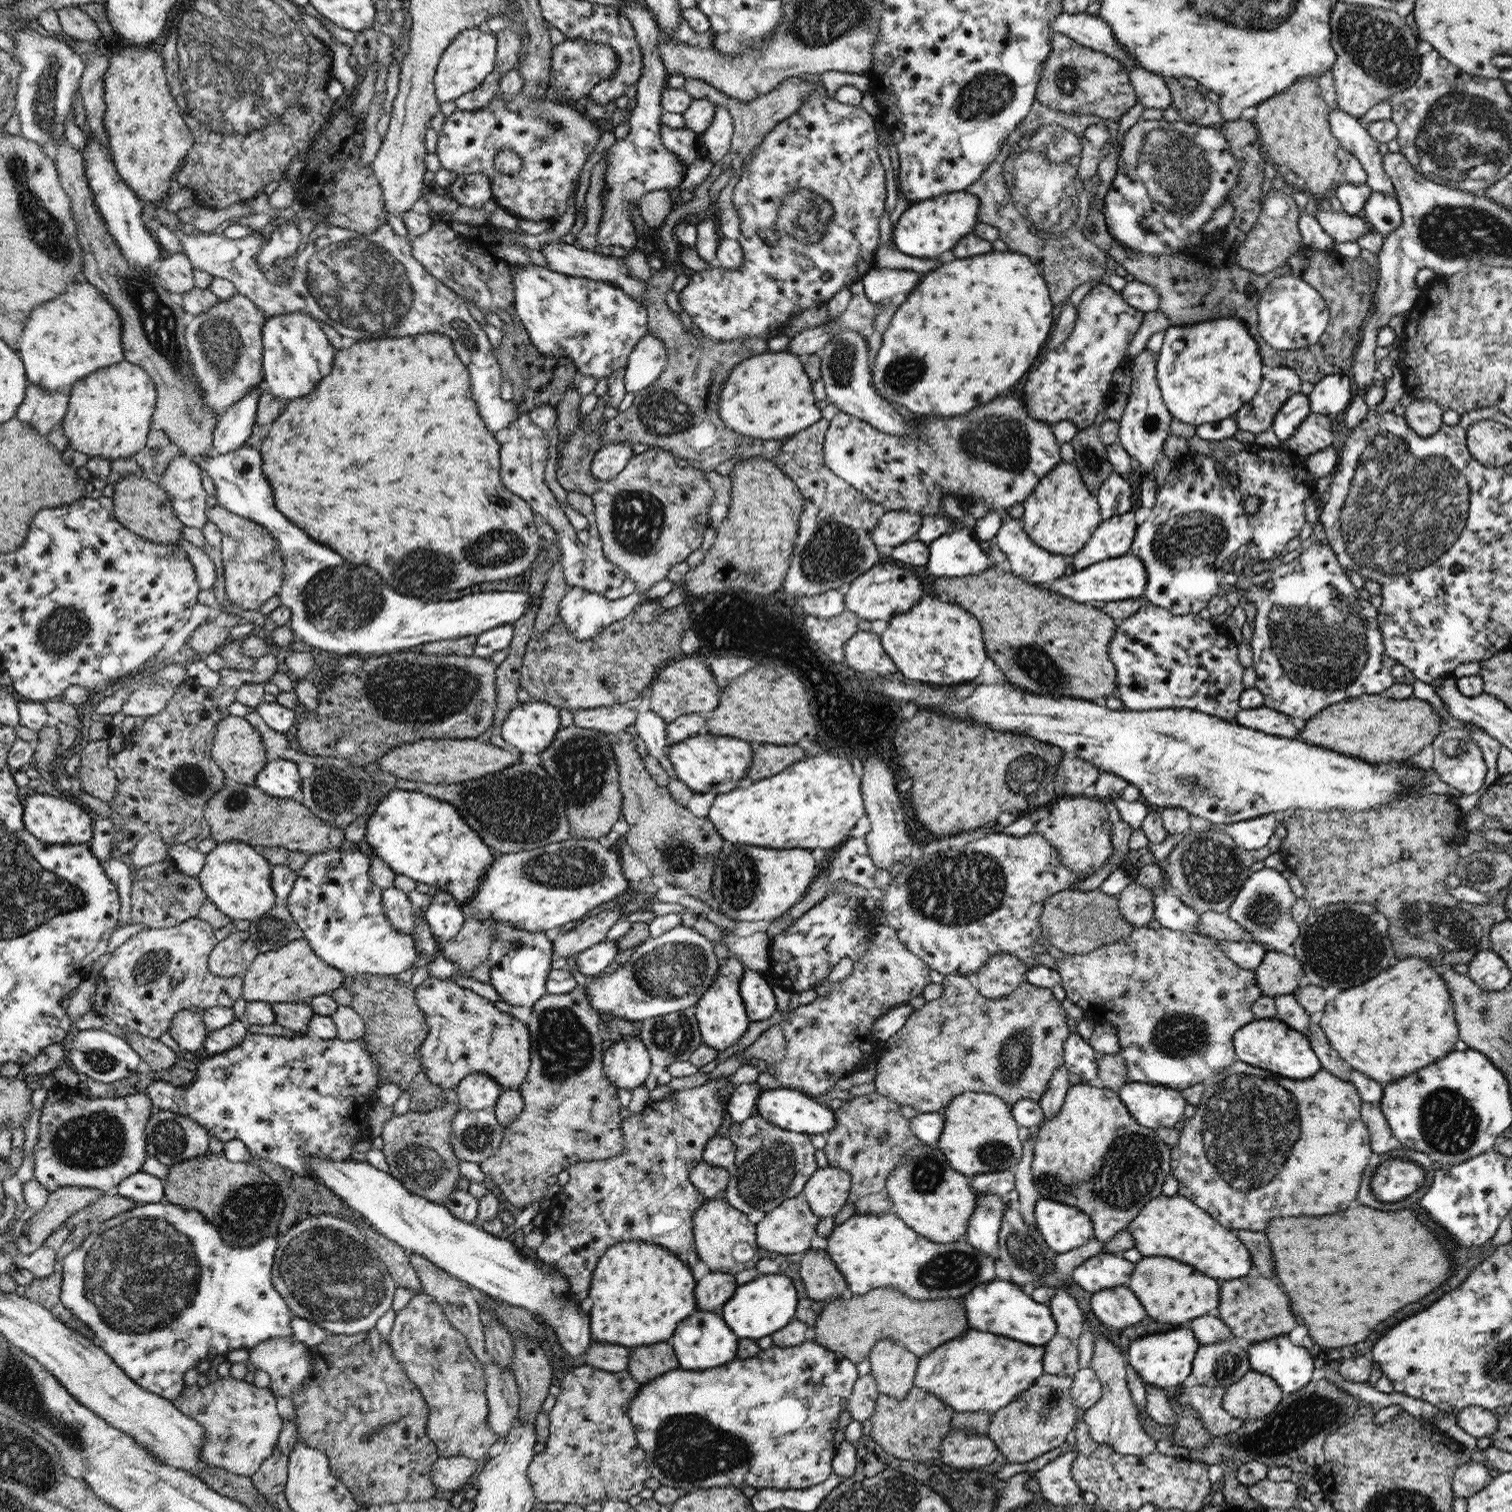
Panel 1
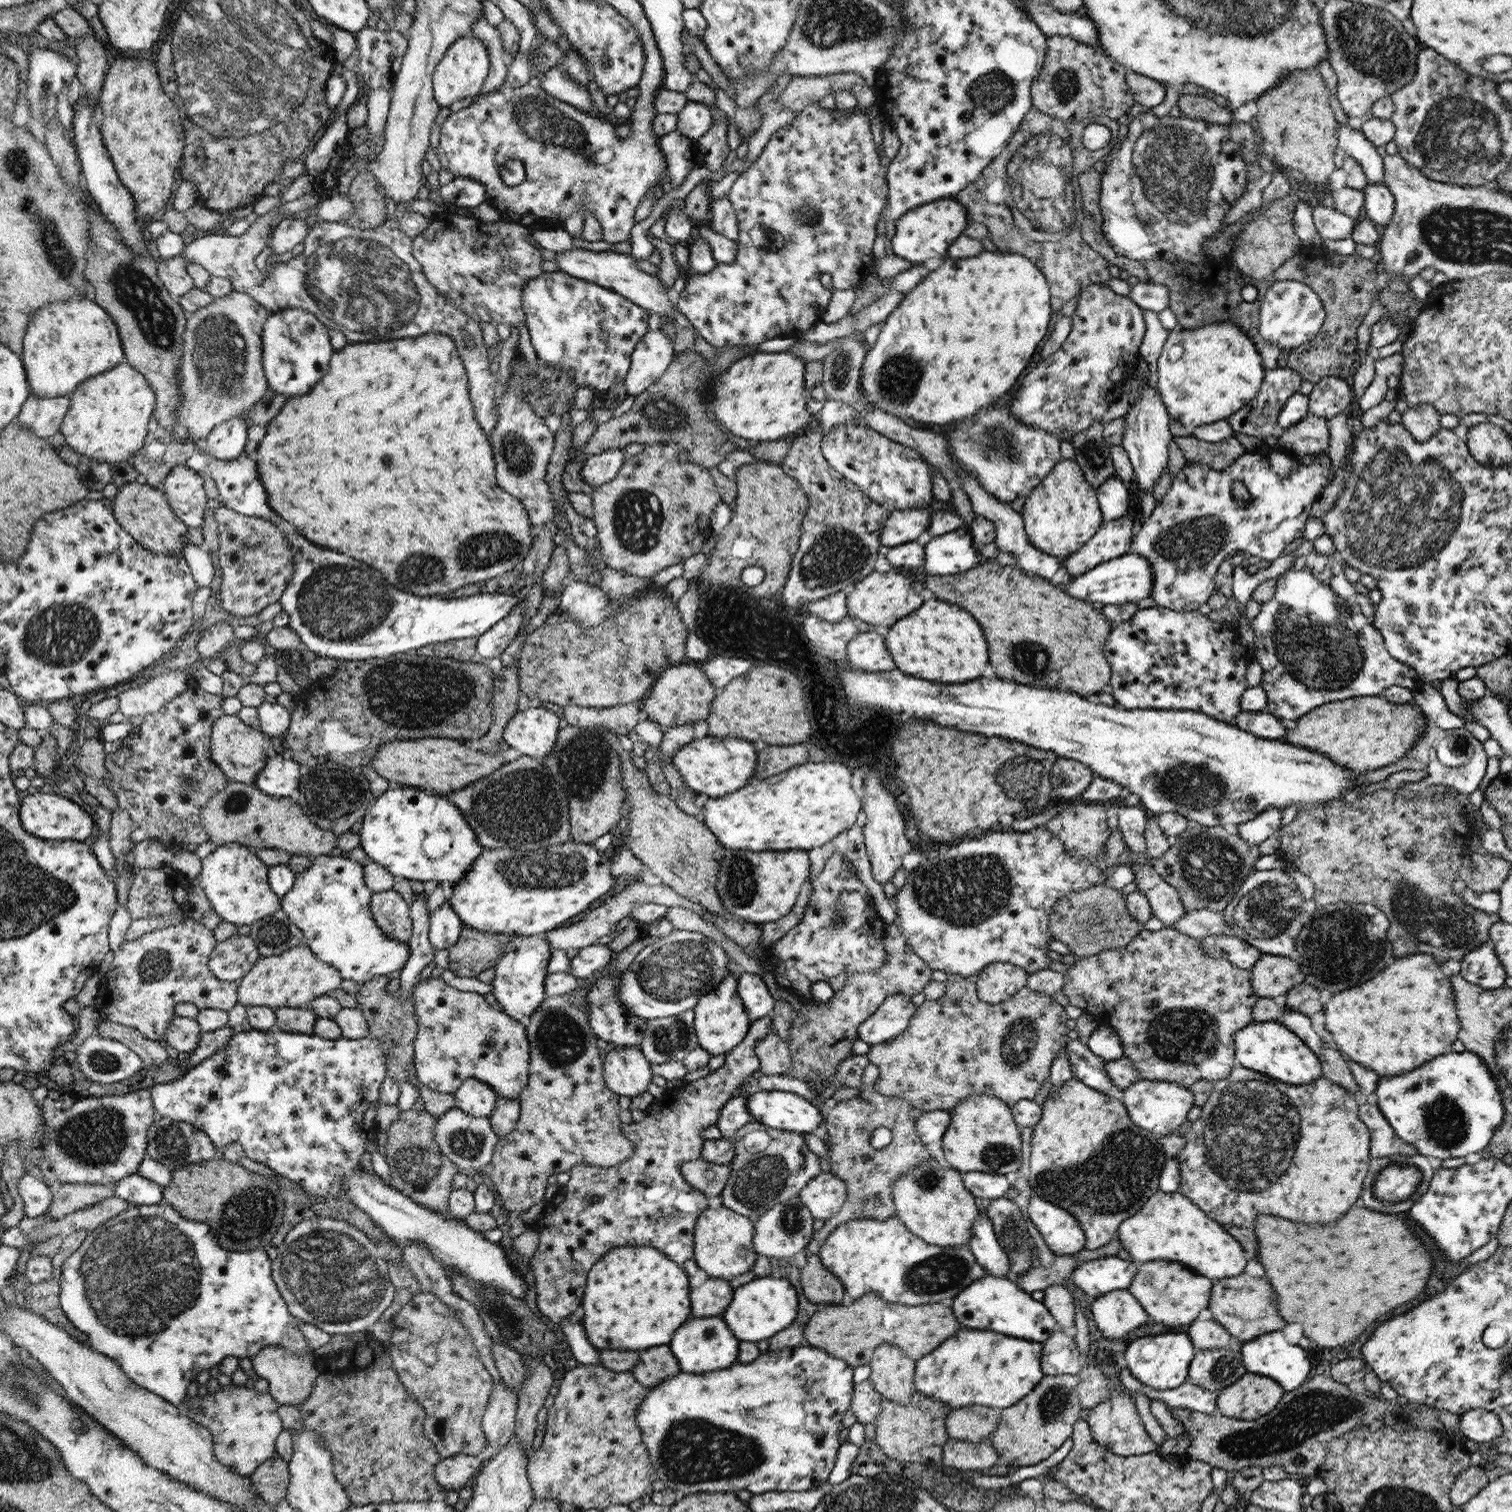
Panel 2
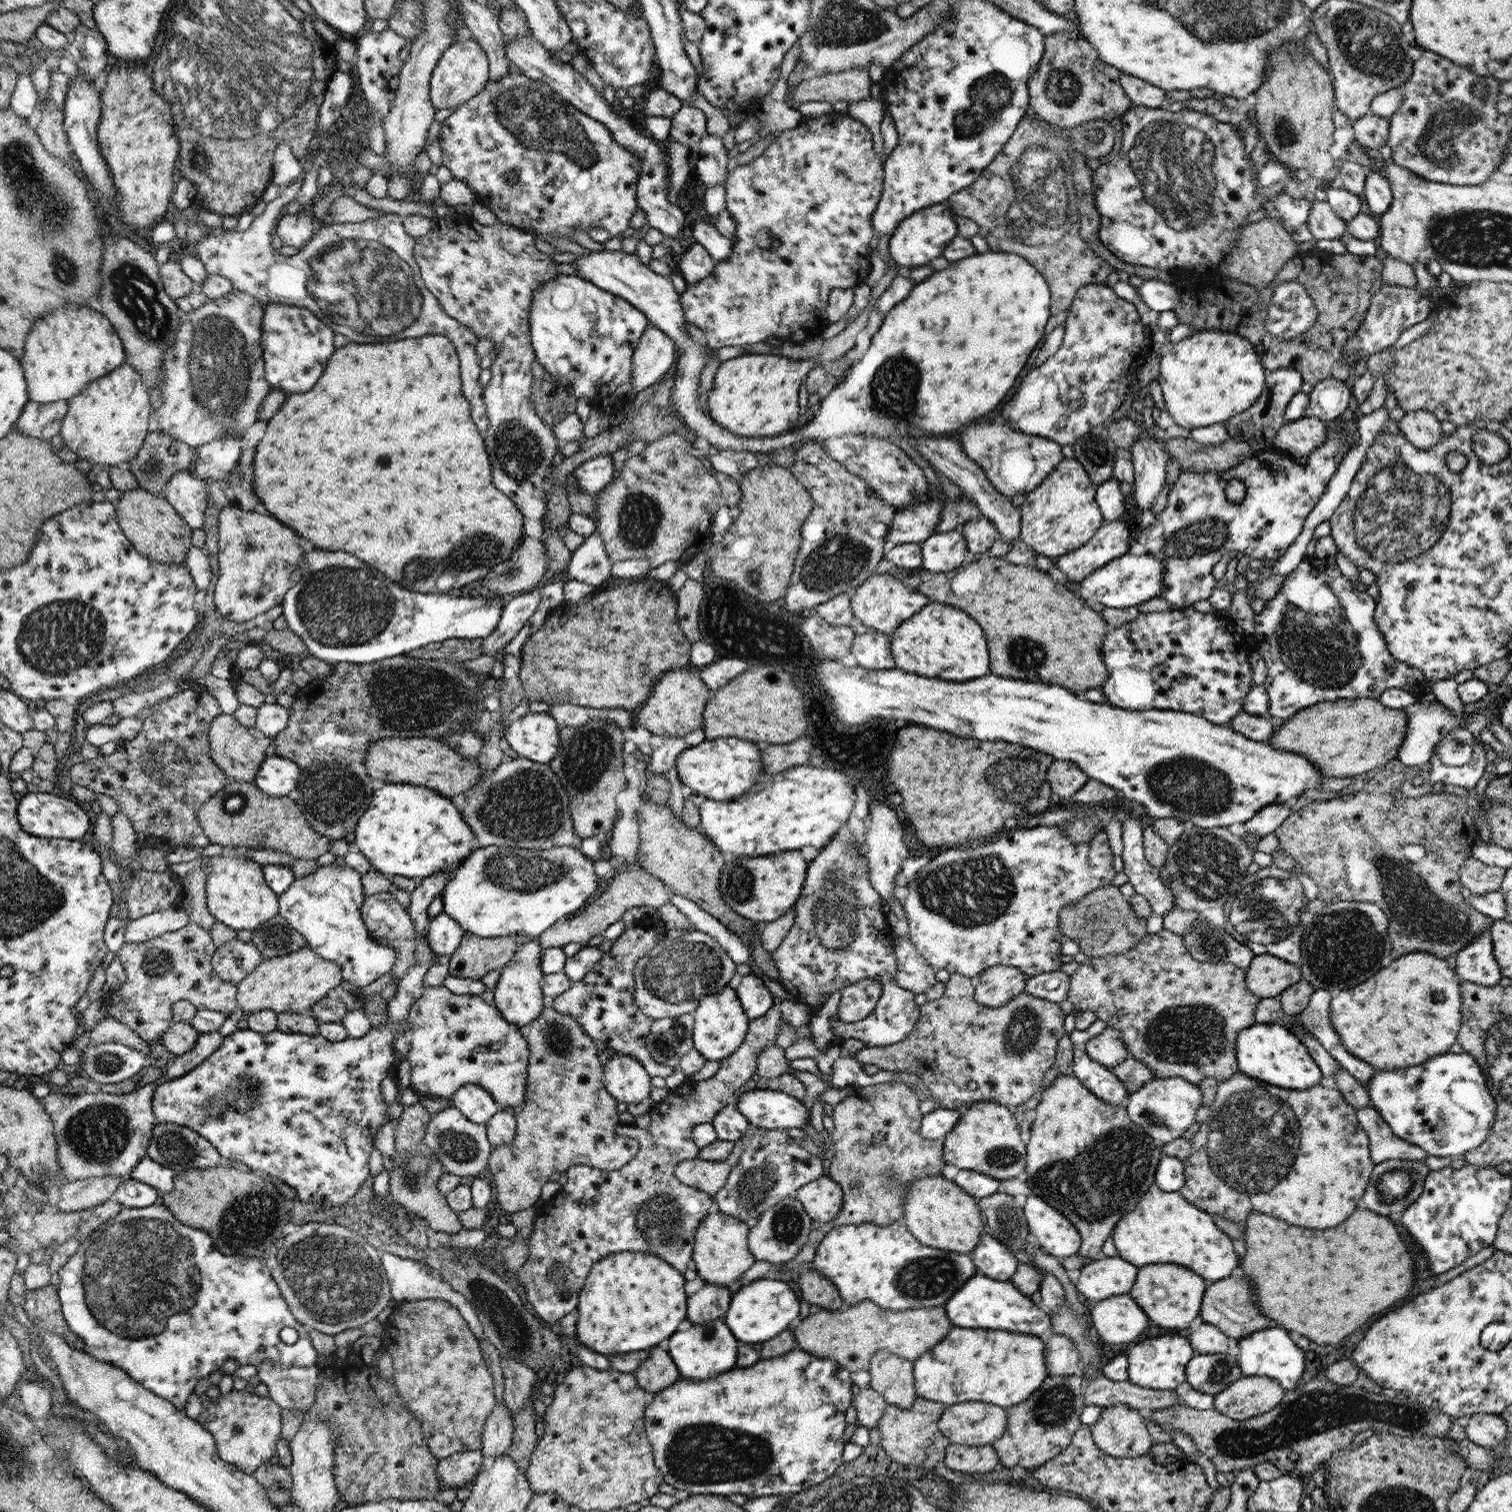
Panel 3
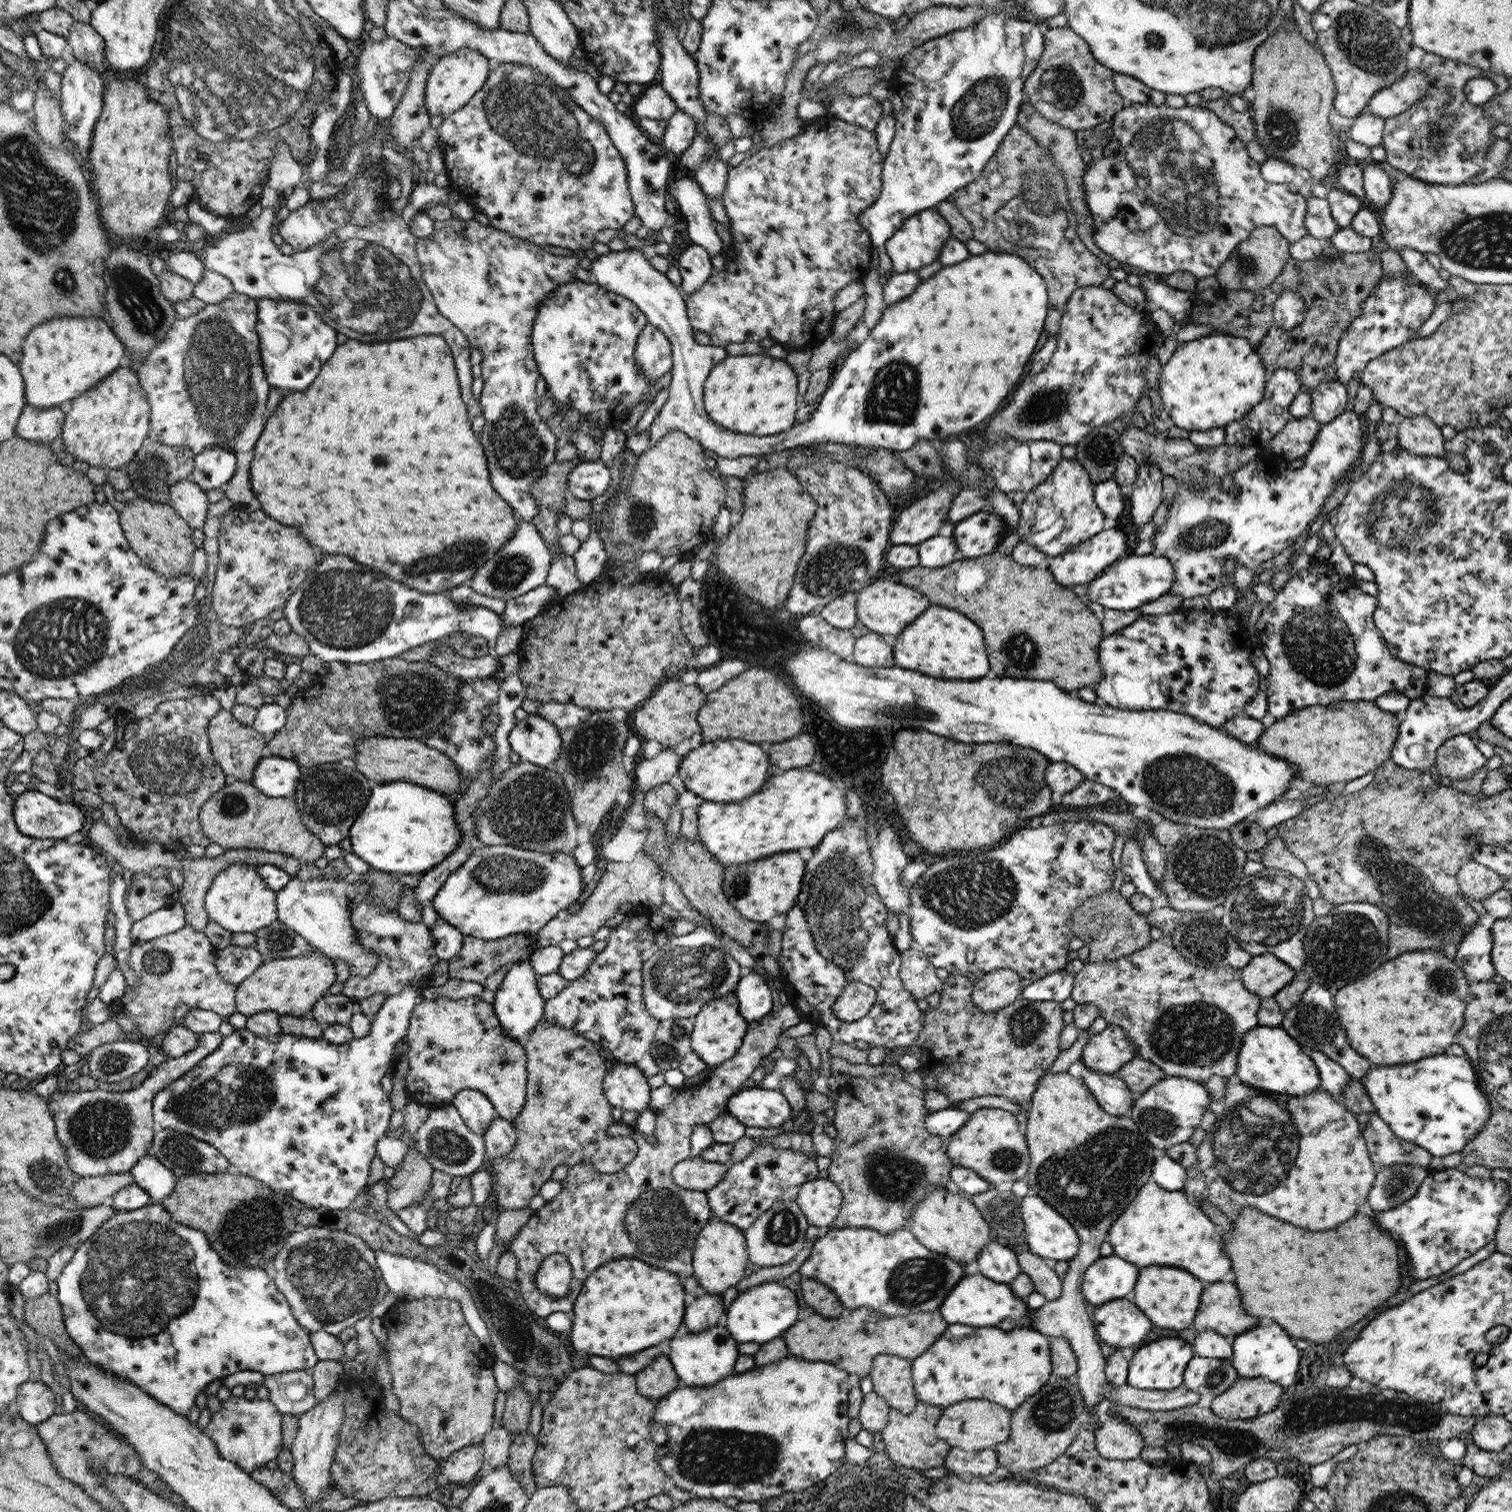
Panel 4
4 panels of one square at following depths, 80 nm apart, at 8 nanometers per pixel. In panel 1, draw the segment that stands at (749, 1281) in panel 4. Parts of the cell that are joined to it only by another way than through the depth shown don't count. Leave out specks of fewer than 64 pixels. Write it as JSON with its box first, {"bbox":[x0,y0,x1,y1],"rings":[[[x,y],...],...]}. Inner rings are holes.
{"bbox":[823,1092,921,1227],"rings":[[[876,1092],[843,1101],[842,1106],[835,1110],[835,1125],[828,1131],[823,1150],[829,1166],[843,1168],[851,1176],[850,1199],[847,1206],[835,1215],[835,1227],[856,1214],[892,1212],[894,1202],[886,1192],[888,1177],[900,1166],[905,1152],[921,1144],[912,1132],[909,1119],[900,1112],[900,1107],[896,1101]],[[884,1132],[888,1138],[880,1143],[878,1136]]]}

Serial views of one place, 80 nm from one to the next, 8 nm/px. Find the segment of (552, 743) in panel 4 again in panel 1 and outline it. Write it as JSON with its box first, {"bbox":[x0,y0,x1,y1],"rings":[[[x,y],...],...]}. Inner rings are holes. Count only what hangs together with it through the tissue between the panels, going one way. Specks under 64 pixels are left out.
{"bbox":[501,702,560,753],"rings":[[[520,702],[501,726],[502,738],[520,752],[544,753],[555,740],[560,727],[559,708],[542,702]]]}

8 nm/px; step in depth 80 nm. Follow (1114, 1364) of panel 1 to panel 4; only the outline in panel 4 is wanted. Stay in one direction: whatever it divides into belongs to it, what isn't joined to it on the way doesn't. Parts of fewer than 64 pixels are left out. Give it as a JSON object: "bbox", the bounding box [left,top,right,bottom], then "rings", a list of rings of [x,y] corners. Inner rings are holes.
{"bbox":[1094,1414,1145,1460],"rings":[[[1110,1414],[1094,1434],[1097,1451],[1108,1460],[1134,1460],[1145,1447],[1136,1427],[1117,1414]]]}

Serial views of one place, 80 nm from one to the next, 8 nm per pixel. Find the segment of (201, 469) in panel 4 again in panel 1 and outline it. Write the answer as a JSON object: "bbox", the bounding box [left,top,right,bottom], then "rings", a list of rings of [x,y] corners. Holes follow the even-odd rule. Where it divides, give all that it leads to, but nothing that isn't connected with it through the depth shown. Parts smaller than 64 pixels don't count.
{"bbox":[211,388,262,455],"rings":[[[257,388],[254,392],[249,392],[246,396],[243,396],[243,398],[236,404],[233,404],[230,409],[224,413],[225,416],[216,423],[211,436],[213,452],[215,452],[216,455],[238,450],[246,443],[246,440],[250,438],[252,426],[256,424],[258,399],[262,390],[262,388]]]}

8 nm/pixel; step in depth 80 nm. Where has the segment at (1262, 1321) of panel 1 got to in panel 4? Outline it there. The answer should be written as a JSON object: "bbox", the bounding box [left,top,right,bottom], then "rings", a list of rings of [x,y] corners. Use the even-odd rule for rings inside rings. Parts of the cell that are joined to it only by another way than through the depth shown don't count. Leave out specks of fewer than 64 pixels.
{"bbox":[1192,1282,1256,1336],"rings":[[[1232,1282],[1210,1284],[1200,1298],[1200,1310],[1196,1314],[1192,1327],[1195,1333],[1213,1330],[1222,1336],[1236,1336],[1256,1324],[1242,1310],[1240,1292]]]}

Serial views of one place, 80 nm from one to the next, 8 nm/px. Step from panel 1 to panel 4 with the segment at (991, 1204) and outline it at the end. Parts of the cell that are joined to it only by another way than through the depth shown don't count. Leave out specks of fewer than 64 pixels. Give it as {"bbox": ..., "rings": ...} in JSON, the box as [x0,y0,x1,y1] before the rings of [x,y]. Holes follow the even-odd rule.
{"bbox":[976,1242,1022,1285],"rings":[[[997,1242],[989,1243],[982,1249],[976,1264],[984,1277],[1000,1284],[1009,1285],[1022,1272],[1014,1249]]]}

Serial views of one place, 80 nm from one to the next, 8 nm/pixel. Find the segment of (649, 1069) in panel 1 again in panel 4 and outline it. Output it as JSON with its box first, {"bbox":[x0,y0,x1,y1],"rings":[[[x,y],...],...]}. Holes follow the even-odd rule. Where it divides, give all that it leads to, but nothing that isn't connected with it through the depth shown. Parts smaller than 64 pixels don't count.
{"bbox":[604,1063,651,1112],"rings":[[[614,1063],[604,1079],[607,1099],[617,1110],[644,1112],[650,1108],[651,1088],[647,1075],[634,1064]]]}

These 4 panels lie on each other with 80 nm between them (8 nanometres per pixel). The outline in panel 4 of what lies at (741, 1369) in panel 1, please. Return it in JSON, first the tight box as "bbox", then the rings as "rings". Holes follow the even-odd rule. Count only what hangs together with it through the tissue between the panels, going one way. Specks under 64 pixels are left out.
{"bbox":[651,1355,848,1502],"rings":[[[789,1355],[782,1360],[772,1362],[766,1366],[755,1367],[746,1374],[734,1373],[728,1380],[720,1384],[706,1387],[679,1386],[670,1394],[658,1399],[654,1422],[651,1423],[651,1436],[658,1445],[659,1463],[674,1486],[679,1486],[696,1497],[701,1498],[737,1498],[744,1502],[759,1502],[782,1495],[787,1492],[801,1491],[827,1479],[832,1472],[836,1472],[844,1465],[844,1440],[848,1438],[848,1376],[847,1370],[831,1364],[830,1361],[804,1360],[802,1356]]]}

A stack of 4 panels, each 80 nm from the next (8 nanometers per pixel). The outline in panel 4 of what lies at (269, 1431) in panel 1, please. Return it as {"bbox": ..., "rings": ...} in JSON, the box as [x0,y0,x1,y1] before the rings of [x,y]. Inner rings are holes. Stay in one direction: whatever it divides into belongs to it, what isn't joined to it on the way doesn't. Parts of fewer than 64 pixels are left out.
{"bbox":[203,1395,282,1473],"rings":[[[233,1395],[222,1402],[221,1409],[211,1416],[210,1423],[203,1430],[218,1446],[219,1455],[235,1462],[247,1473],[259,1466],[273,1465],[282,1446],[282,1416],[279,1409],[268,1398],[266,1400],[246,1399]]]}

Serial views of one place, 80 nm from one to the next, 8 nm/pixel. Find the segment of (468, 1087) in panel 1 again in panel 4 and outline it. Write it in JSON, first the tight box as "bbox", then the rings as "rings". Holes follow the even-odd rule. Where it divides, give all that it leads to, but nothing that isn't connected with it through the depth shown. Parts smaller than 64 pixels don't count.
{"bbox":[451,1088,497,1134],"rings":[[[466,1088],[451,1100],[465,1125],[476,1134],[484,1134],[497,1117],[497,1109],[488,1096],[476,1089]]]}

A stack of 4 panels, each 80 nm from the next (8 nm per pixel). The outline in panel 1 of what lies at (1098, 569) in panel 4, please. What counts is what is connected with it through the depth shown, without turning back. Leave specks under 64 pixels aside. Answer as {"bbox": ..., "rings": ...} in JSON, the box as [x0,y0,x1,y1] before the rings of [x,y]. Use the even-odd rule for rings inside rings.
{"bbox":[1072,511,1137,570],"rings":[[[1132,511],[1101,521],[1082,550],[1073,556],[1072,566],[1082,570],[1102,560],[1127,555],[1137,525]]]}

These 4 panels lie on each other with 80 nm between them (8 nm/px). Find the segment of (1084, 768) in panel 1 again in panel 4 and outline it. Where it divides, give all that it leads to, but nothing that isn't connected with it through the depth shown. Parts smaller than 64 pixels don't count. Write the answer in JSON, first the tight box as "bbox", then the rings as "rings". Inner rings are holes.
{"bbox":[1045,763,1085,804],"rings":[[[1051,763],[1045,771],[1045,782],[1050,788],[1051,801],[1054,804],[1060,804],[1064,794],[1072,792],[1085,780],[1085,777],[1069,763]]]}

